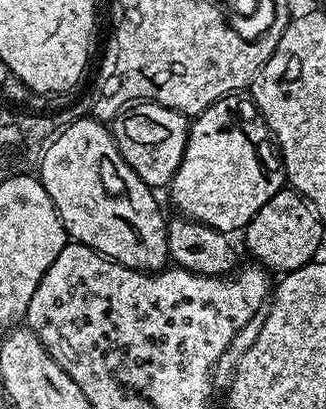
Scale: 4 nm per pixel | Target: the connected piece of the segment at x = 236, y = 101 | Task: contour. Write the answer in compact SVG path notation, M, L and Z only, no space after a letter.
M231 94L210 104L189 121L190 133L184 146L184 158L170 179L168 193L177 211L190 220L199 220L227 234L241 233L252 218L287 183L282 157L266 127L266 119L258 113L253 99L246 94Z

